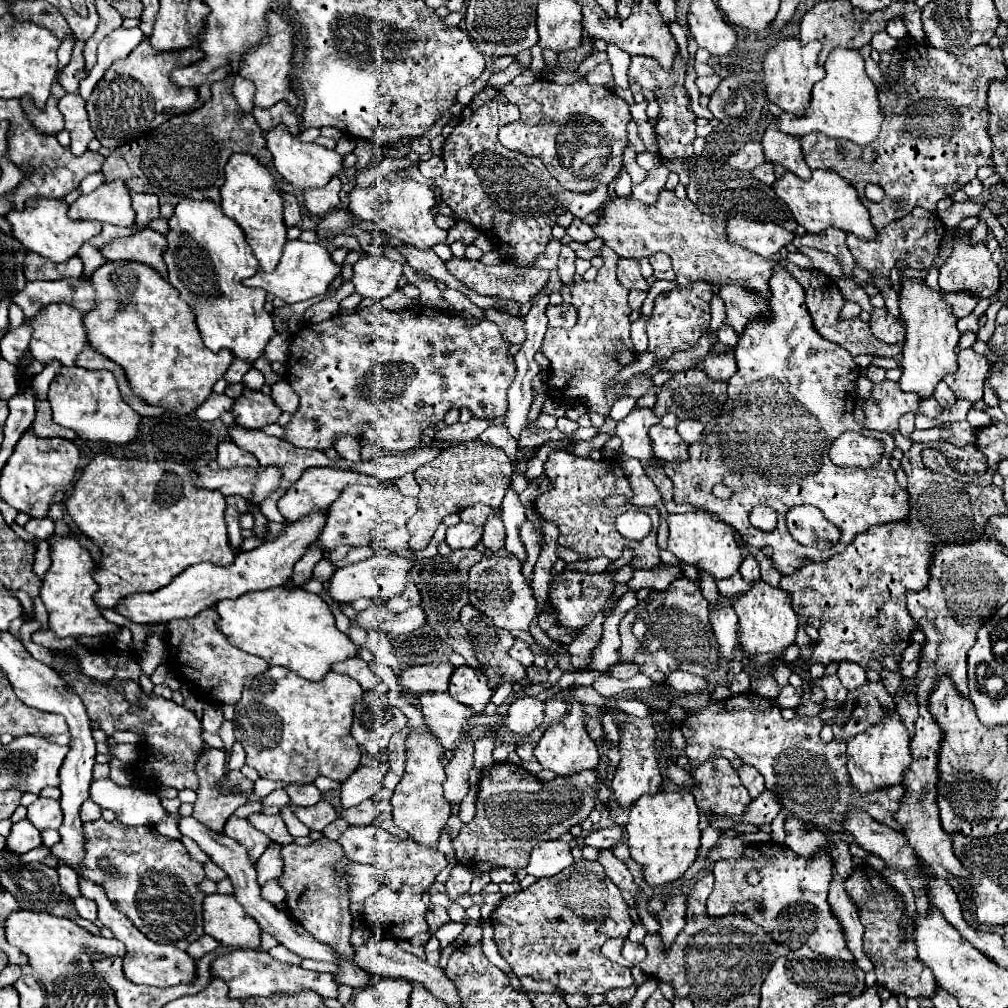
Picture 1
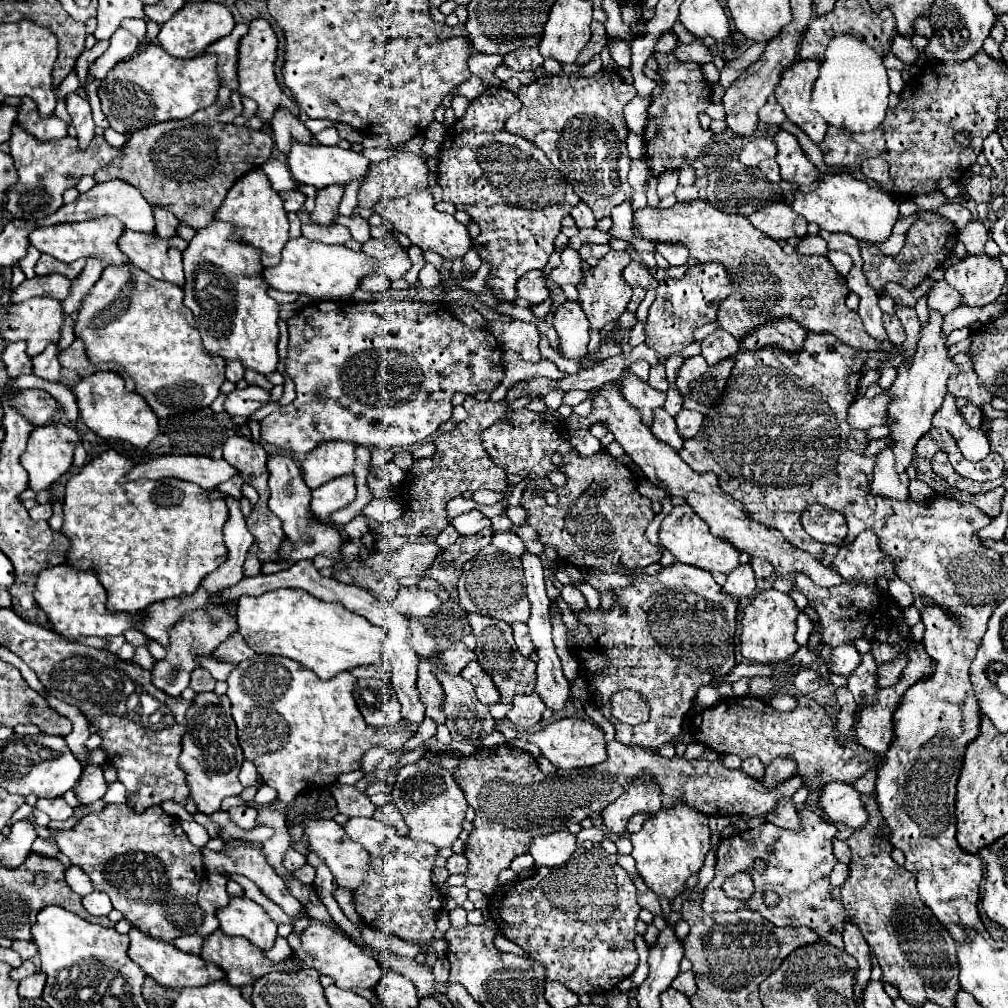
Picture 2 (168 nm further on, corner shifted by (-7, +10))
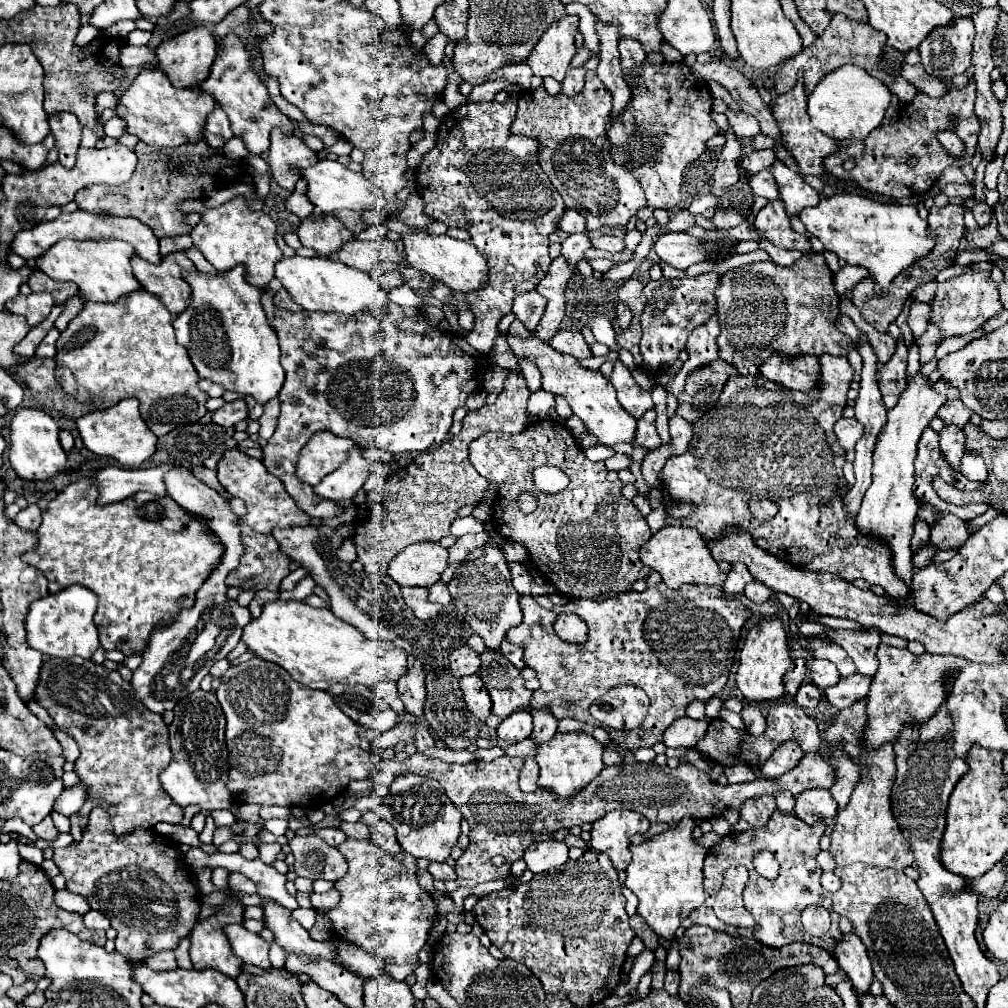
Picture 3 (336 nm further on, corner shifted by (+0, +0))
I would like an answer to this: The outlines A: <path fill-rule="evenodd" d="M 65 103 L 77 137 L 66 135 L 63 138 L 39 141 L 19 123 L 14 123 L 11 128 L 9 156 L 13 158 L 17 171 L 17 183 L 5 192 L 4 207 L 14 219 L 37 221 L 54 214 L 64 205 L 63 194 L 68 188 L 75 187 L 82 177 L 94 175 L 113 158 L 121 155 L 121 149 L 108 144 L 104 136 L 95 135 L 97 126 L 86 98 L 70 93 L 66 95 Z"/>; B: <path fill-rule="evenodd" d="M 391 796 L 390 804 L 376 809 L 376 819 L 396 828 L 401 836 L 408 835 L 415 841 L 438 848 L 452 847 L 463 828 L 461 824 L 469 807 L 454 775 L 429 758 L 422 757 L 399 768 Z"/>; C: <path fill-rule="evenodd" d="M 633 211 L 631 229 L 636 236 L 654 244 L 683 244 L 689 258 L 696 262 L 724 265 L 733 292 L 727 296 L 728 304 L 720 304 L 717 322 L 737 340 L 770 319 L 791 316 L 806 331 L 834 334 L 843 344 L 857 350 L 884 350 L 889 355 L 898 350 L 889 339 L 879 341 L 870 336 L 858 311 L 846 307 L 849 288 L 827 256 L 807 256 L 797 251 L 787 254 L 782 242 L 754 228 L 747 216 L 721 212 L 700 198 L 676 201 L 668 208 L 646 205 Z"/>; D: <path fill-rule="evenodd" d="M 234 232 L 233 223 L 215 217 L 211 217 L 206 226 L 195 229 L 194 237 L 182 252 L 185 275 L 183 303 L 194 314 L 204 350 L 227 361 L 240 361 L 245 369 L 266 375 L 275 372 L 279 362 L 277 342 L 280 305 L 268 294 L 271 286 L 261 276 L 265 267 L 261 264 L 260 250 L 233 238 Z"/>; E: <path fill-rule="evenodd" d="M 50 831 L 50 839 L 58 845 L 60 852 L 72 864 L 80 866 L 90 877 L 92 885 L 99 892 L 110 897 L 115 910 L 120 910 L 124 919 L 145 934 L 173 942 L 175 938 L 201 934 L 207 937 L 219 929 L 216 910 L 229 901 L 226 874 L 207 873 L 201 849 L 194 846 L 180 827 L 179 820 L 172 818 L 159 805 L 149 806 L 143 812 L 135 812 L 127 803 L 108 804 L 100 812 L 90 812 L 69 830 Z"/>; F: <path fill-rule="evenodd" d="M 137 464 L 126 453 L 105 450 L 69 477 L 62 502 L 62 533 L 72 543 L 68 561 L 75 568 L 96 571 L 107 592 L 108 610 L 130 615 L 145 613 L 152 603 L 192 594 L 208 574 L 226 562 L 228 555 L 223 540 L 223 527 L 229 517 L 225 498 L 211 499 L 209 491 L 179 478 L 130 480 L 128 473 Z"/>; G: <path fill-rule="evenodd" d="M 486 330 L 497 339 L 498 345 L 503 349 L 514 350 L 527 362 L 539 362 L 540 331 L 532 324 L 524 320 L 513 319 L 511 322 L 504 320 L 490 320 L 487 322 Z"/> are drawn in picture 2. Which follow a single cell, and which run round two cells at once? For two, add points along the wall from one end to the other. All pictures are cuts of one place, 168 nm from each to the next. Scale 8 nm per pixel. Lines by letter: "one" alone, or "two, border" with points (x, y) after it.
A: two, border (95, 135), (83, 149), (77, 144), (77, 137)
B: two, border (393, 802), (407, 826), (408, 834)
C: one
D: one
E: two, border (206, 872), (200, 880), (196, 894), (204, 913), (198, 932)
F: one
G: one

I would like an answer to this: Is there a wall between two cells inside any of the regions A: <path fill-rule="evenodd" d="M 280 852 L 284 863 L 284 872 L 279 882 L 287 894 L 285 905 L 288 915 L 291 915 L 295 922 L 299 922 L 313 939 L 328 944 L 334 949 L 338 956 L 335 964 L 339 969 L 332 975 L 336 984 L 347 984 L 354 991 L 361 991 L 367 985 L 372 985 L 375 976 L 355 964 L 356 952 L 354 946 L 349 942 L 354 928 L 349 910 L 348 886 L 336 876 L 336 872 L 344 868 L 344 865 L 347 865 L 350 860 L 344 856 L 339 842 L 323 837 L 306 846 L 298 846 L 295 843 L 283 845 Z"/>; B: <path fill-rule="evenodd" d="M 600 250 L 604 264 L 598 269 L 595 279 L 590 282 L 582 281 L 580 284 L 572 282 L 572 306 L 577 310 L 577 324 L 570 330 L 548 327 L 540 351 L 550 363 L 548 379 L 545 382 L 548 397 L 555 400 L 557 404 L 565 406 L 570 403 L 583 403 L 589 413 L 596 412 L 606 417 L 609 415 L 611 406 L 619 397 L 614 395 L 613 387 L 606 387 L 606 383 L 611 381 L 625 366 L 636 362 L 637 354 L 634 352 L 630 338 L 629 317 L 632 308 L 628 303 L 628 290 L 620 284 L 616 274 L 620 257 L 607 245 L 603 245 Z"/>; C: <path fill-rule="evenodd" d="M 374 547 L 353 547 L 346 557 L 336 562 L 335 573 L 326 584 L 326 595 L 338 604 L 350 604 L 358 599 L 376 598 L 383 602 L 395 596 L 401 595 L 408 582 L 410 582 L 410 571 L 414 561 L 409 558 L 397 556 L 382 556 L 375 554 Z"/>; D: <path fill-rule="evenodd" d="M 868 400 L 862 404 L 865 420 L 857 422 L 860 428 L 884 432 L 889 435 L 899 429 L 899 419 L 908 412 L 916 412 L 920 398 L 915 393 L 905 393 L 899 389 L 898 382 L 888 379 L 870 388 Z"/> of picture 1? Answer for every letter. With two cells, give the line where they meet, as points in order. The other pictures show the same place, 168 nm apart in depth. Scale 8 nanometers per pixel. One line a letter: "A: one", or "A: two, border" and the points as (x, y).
A: one
B: one
C: two, border (374, 555), (355, 561), (336, 569)
D: one

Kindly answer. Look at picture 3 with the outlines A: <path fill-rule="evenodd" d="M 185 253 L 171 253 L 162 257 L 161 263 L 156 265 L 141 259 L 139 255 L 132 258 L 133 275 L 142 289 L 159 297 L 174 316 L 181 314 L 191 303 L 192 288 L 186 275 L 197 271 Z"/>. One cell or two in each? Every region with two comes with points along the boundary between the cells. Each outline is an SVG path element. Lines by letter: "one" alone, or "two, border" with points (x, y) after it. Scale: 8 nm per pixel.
A: one

